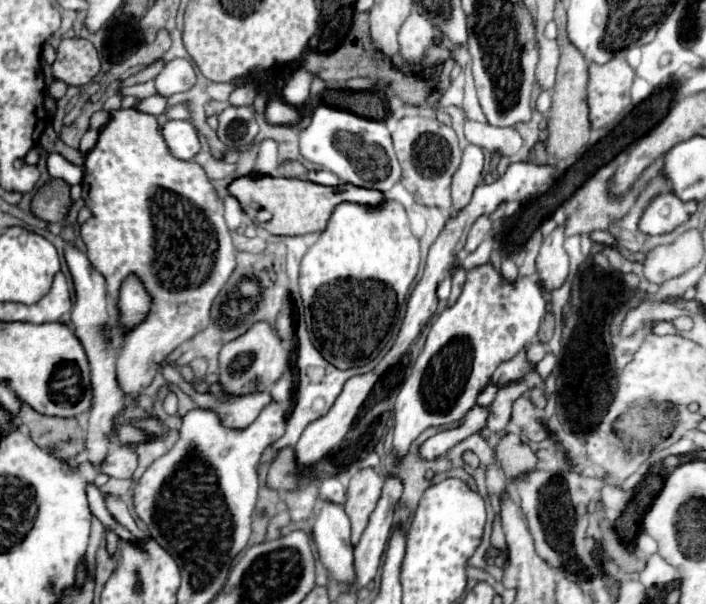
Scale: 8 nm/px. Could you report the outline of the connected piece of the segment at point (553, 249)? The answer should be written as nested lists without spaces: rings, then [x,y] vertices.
[[[560,223],[548,237],[544,237],[544,243],[536,261],[536,275],[546,289],[560,287],[568,277],[568,255],[562,247],[564,227],[566,223]]]

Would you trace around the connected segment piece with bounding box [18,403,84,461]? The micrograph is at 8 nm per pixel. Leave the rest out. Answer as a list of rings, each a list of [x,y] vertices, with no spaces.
[[[22,403],[18,419],[28,425],[30,437],[36,445],[54,453],[62,461],[78,455],[84,449],[84,429],[76,417],[48,417]]]

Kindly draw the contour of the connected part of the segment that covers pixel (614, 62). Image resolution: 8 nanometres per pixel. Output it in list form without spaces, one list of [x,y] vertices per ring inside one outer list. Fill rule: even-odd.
[[[614,57],[604,65],[590,65],[588,107],[594,129],[616,119],[630,103],[634,69],[622,57]]]

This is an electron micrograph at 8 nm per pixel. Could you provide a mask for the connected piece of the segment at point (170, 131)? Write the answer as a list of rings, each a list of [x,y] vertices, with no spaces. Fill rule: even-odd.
[[[168,121],[162,127],[162,135],[178,159],[192,159],[200,151],[200,139],[190,121]]]

